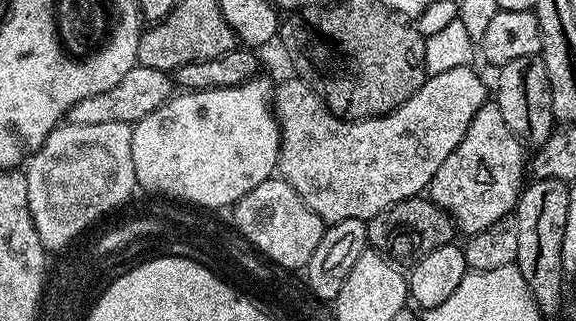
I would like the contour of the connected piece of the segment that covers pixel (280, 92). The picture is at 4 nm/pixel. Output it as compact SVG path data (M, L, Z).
M468 65L450 68L447 72L432 74L421 84L421 88L417 88L417 92L413 92L413 96L409 96L409 100L405 100L403 106L398 106L398 108L388 114L382 114L380 118L360 118L358 120L344 120L338 118L338 116L316 96L311 86L305 84L302 78L298 76L291 76L288 82L283 82L280 86L278 83L273 90L273 109L275 111L275 119L279 121L278 177L284 178L284 180L295 189L297 196L301 196L301 200L305 200L305 204L308 208L313 212L317 212L317 216L324 224L340 222L346 218L361 218L366 220L377 216L377 212L381 212L385 208L389 208L401 200L409 200L410 198L422 195L424 191L430 187L433 176L437 176L437 168L441 168L441 164L445 164L445 159L449 157L449 152L453 152L457 148L457 144L461 144L465 132L469 132L469 124L473 124L473 116L477 116L479 109L489 101L489 86L487 90L486 84L483 83L482 76L473 69L474 68Z

